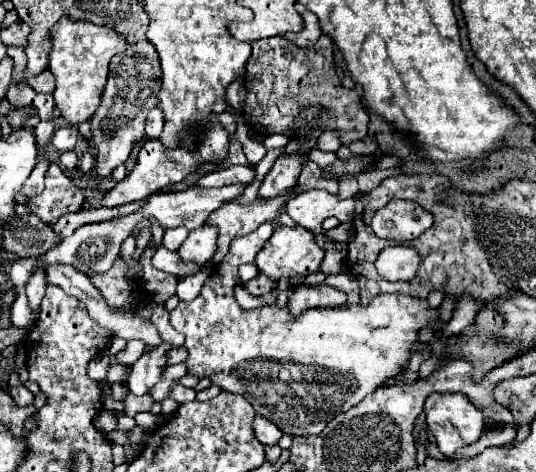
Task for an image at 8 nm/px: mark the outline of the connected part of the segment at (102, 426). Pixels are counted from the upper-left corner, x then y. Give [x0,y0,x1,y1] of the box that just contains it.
[95,410,117,434]

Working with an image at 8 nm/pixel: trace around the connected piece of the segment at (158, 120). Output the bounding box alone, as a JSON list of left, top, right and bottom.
[145,108,165,138]

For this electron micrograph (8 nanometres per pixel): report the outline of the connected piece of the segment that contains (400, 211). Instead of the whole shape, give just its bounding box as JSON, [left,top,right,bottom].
[371,200,433,242]

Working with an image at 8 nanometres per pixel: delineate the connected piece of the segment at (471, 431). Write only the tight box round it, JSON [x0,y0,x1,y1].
[425,392,485,456]

